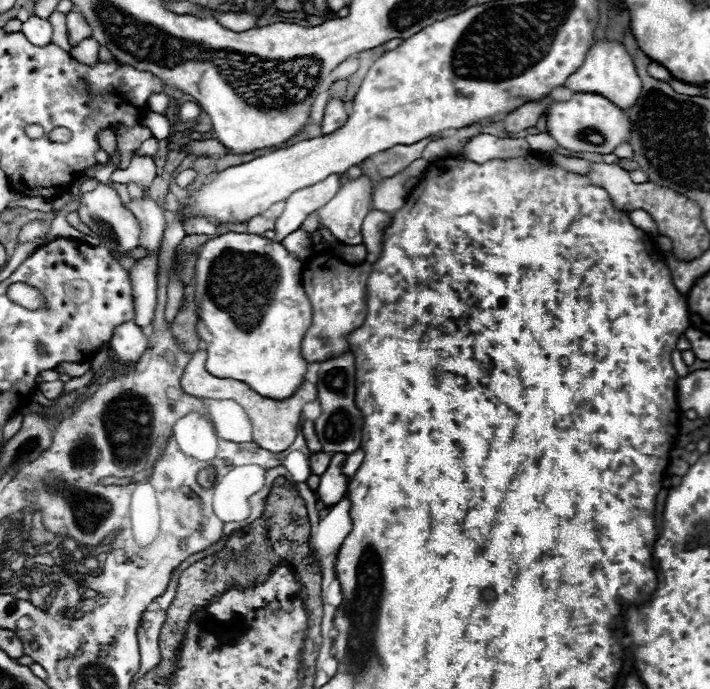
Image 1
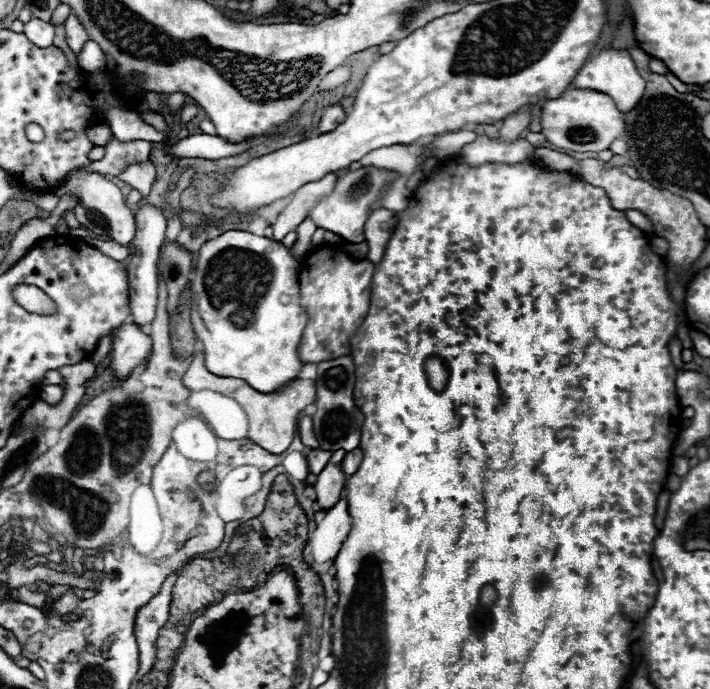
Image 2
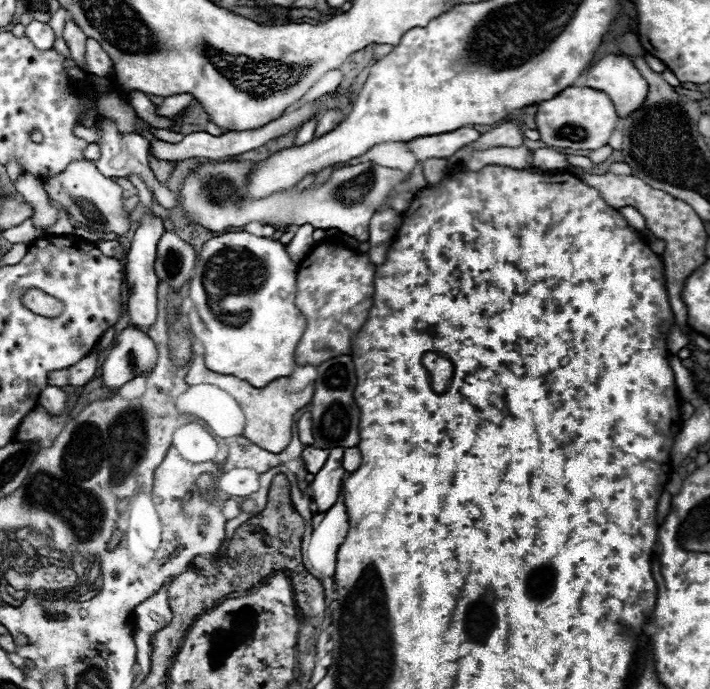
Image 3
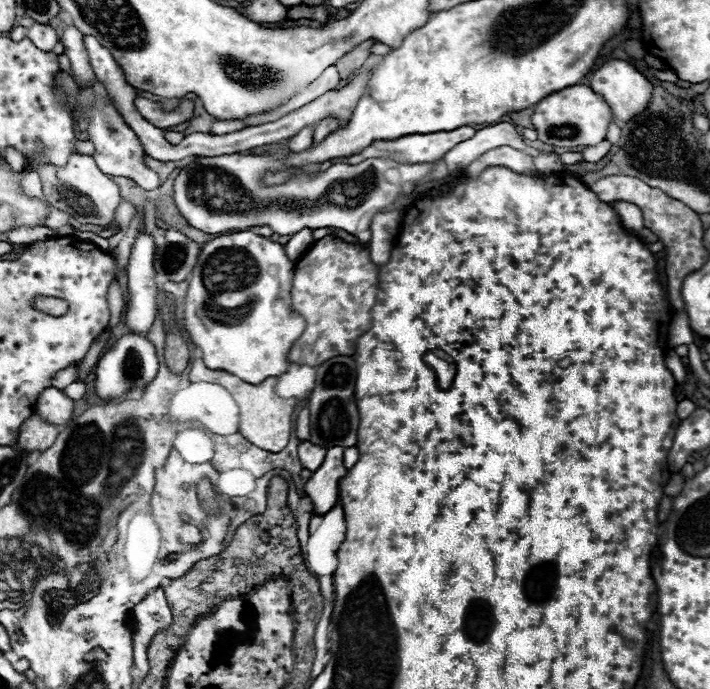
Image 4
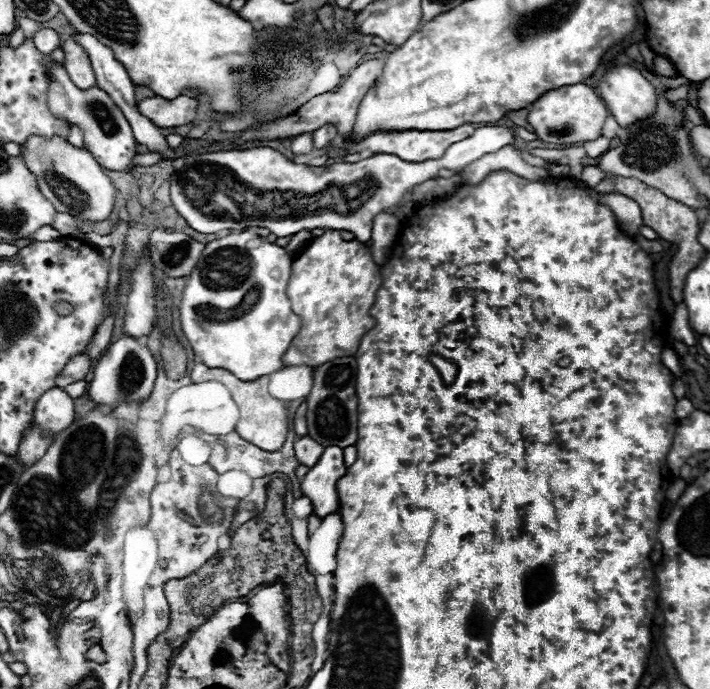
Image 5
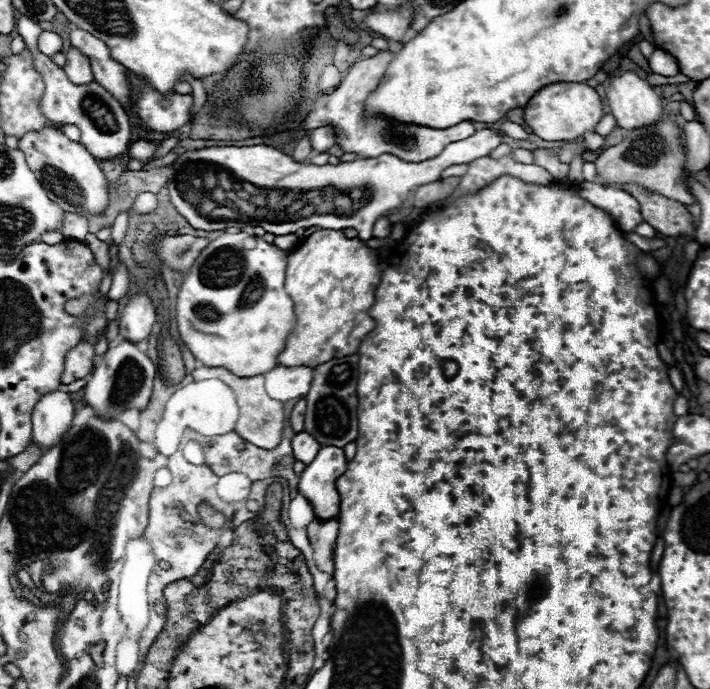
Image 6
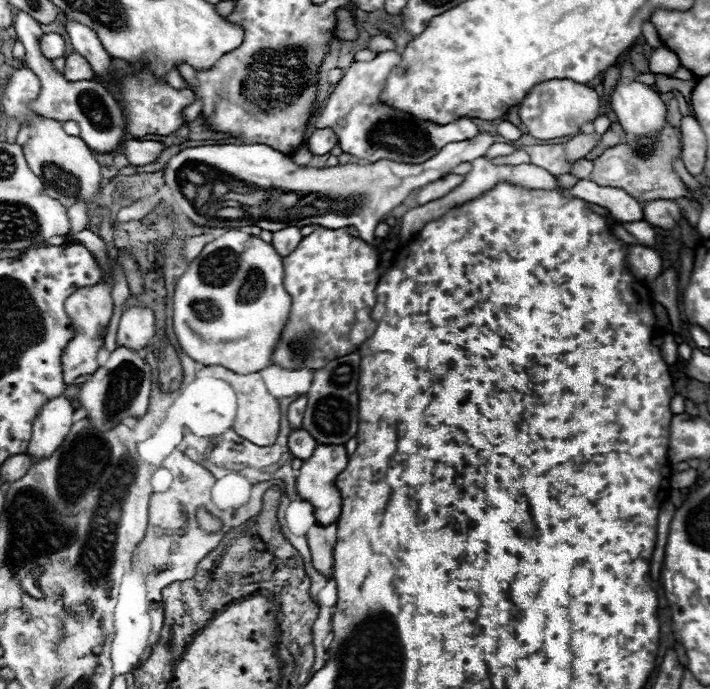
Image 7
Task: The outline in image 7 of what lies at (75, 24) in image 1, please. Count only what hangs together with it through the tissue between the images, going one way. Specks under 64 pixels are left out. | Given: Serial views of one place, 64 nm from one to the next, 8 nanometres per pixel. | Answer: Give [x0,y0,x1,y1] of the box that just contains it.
[64,54,94,82]

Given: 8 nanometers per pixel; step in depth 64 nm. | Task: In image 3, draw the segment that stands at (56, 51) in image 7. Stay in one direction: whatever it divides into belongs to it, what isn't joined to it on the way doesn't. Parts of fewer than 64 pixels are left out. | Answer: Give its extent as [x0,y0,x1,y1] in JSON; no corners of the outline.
[26,20,54,50]

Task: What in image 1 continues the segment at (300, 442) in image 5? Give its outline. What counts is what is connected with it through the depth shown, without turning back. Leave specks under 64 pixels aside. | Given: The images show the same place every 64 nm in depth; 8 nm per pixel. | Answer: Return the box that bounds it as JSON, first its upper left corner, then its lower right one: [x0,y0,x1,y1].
[310,452,332,476]

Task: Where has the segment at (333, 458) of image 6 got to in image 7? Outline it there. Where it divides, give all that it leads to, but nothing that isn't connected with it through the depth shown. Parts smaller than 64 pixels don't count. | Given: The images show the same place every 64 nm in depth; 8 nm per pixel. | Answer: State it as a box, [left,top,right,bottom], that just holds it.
[296,444,348,526]

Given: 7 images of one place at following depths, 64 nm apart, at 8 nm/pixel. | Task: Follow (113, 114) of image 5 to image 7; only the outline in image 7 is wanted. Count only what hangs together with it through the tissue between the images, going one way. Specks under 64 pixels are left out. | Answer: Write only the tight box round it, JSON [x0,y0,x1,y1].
[14,10,126,152]

